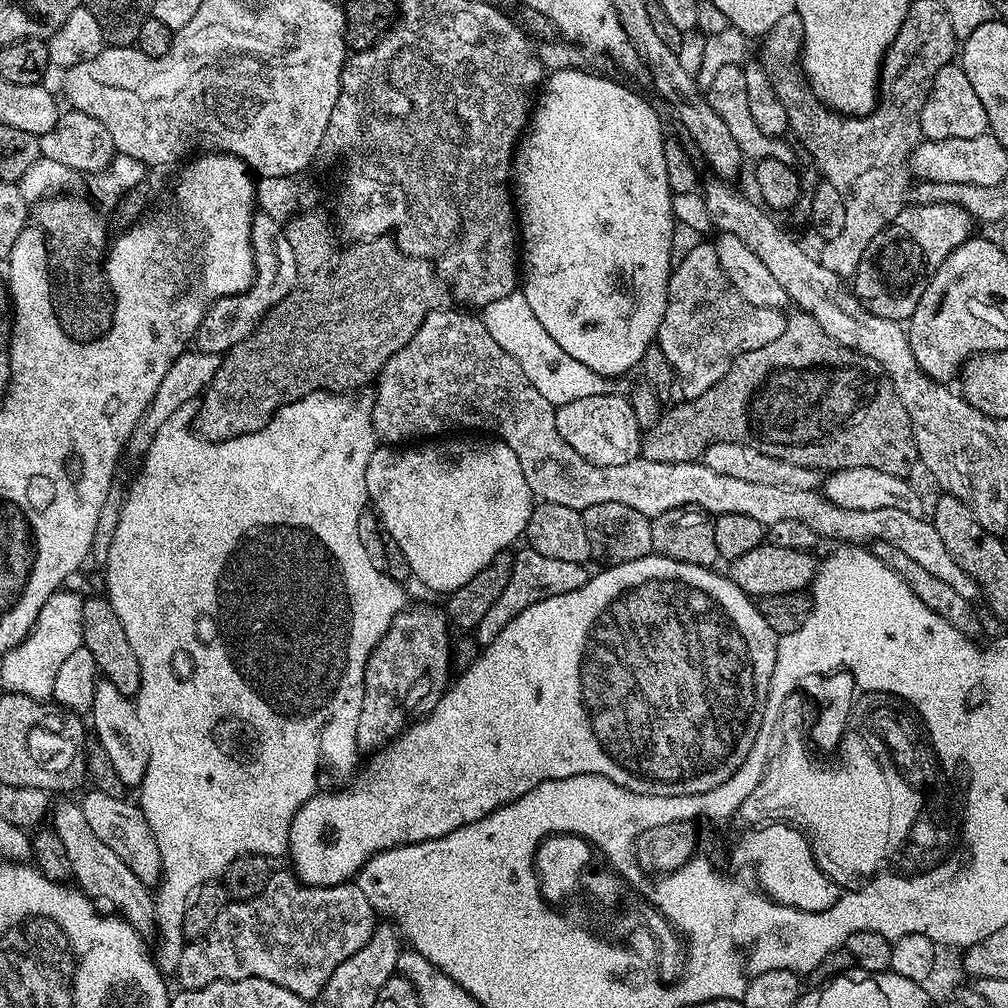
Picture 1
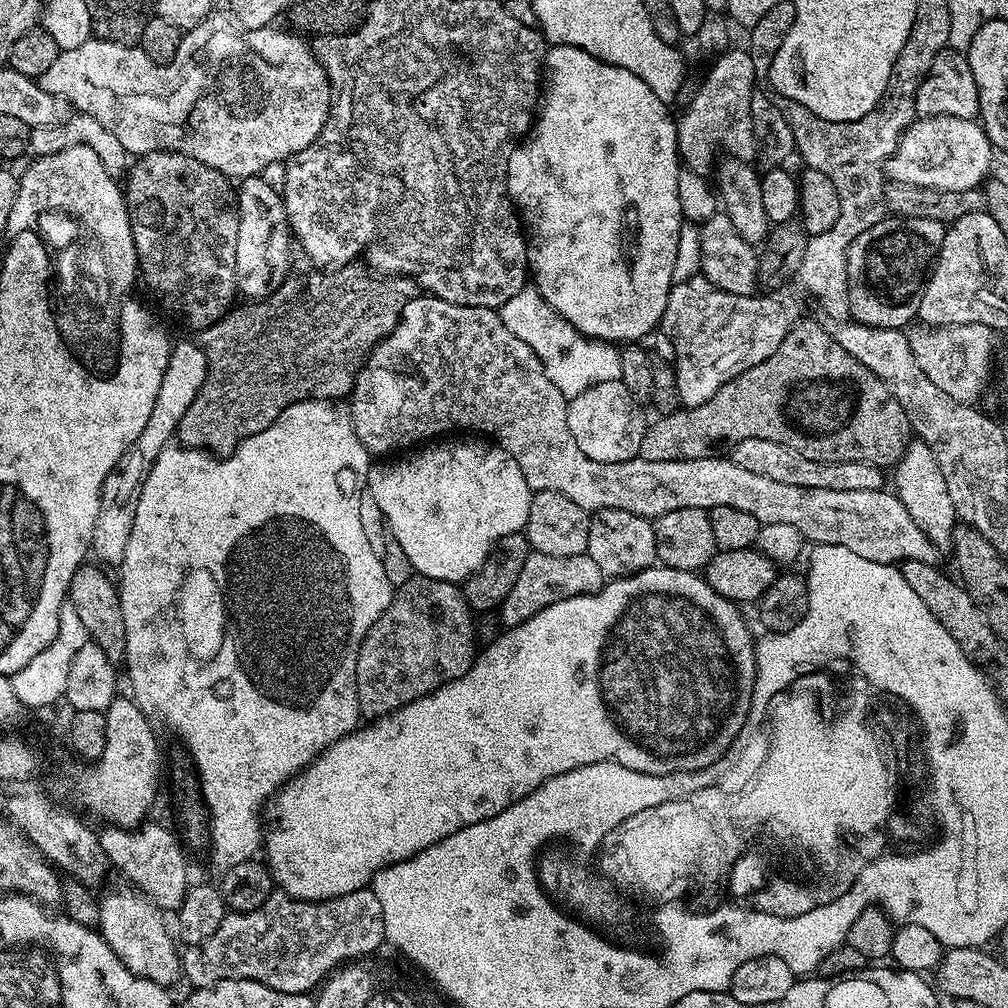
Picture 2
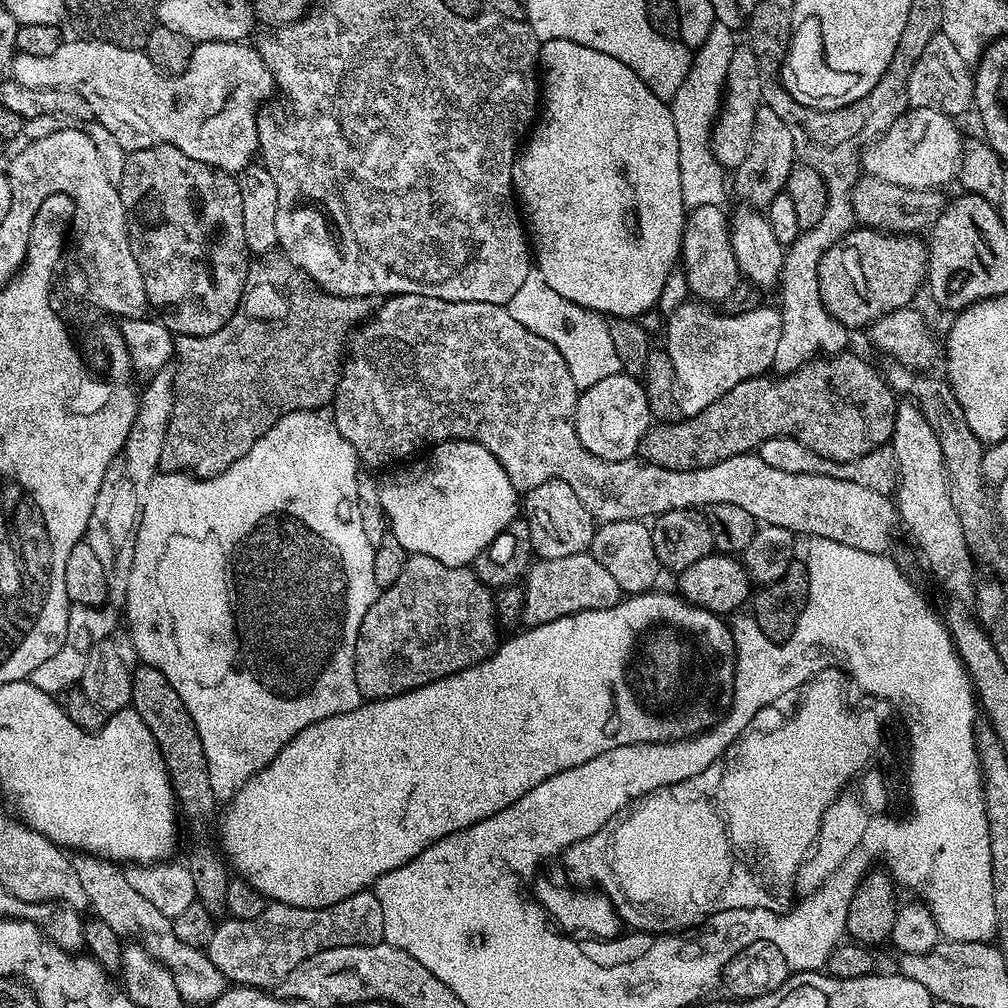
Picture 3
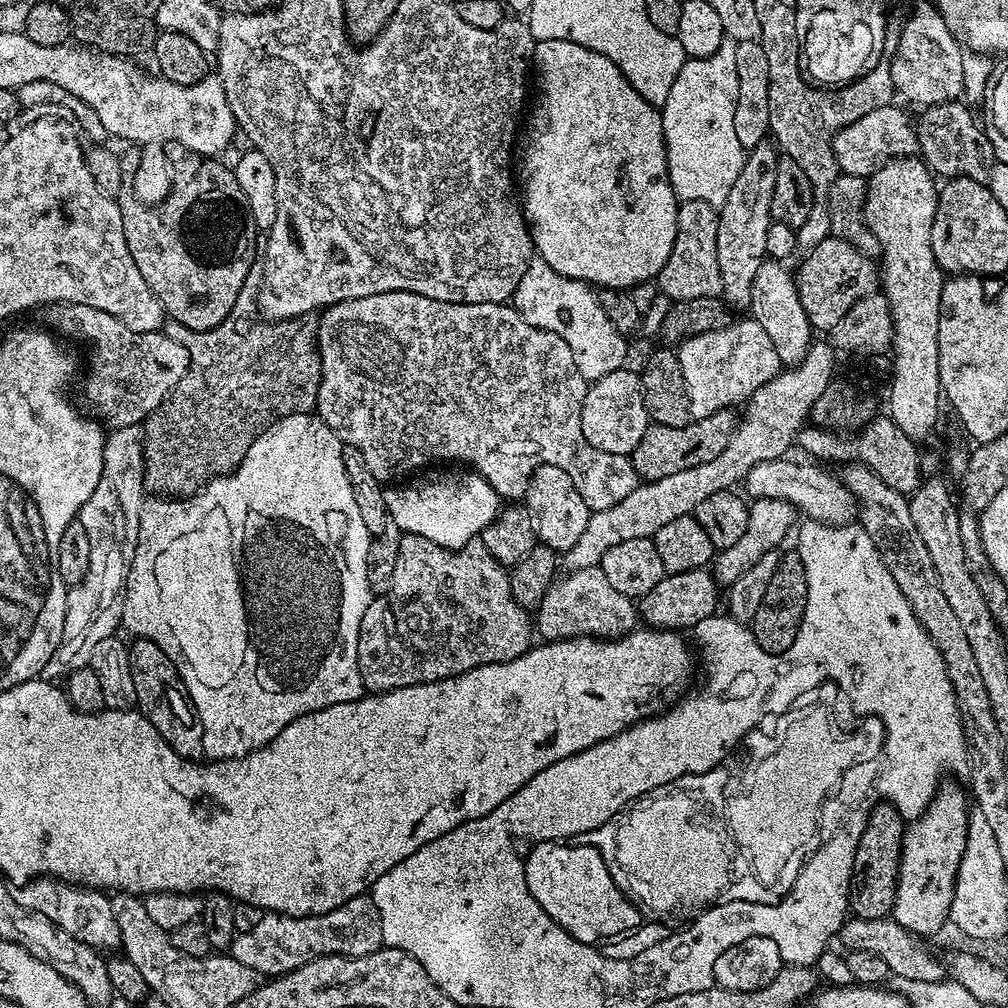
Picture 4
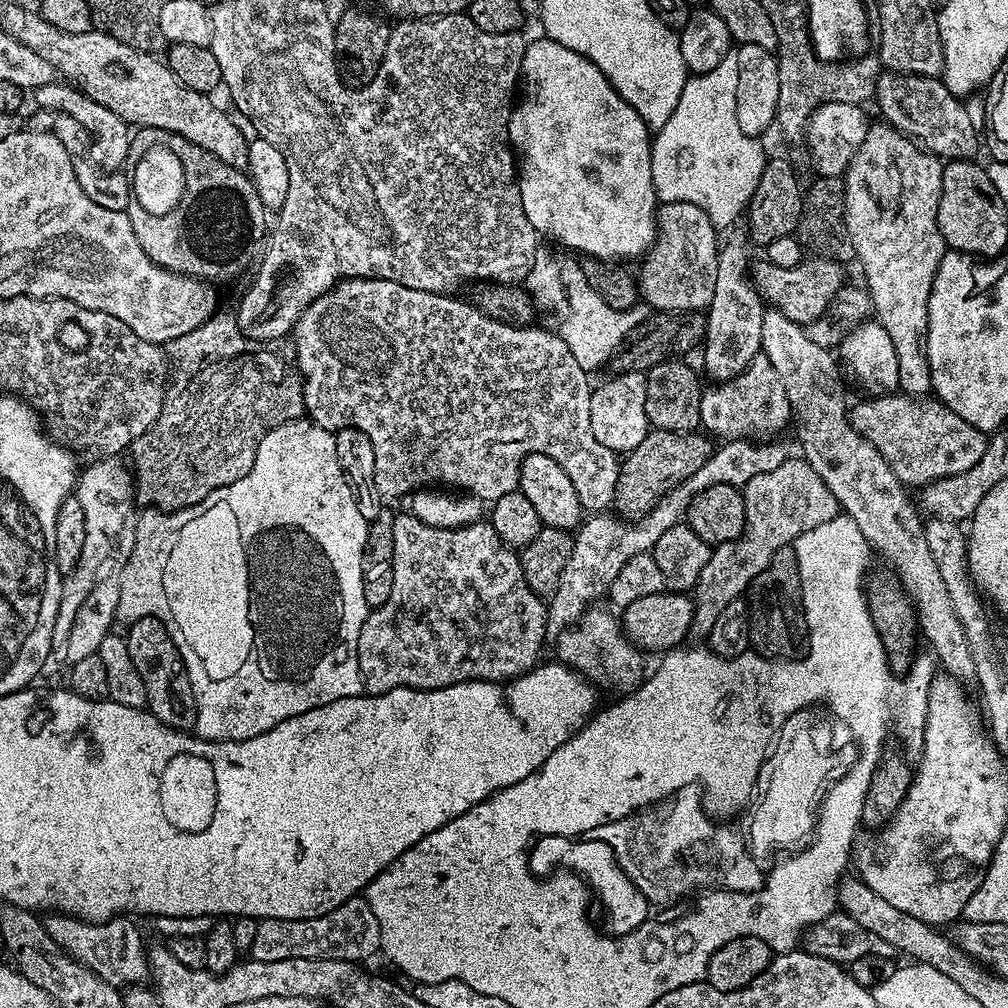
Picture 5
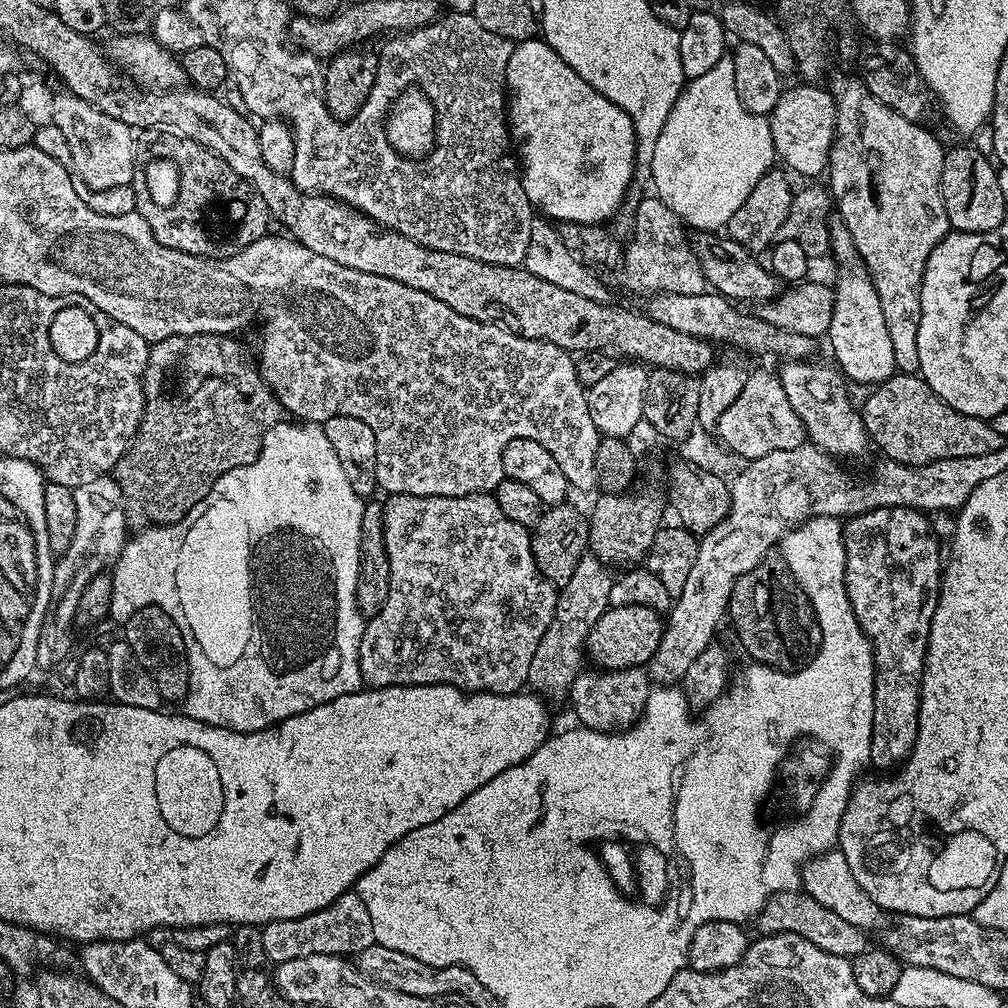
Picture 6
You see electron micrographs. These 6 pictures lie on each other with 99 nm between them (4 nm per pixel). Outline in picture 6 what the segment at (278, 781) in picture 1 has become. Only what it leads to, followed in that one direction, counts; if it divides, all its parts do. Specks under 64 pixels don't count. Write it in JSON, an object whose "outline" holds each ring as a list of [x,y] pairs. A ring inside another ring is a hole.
{"outline":[[[281,422],[275,424],[270,431],[262,438],[262,446],[260,454],[254,462],[250,462],[246,466],[238,466],[234,470],[230,470],[226,474],[222,474],[222,478],[218,478],[218,482],[214,482],[214,486],[210,490],[210,494],[204,499],[202,507],[191,518],[180,520],[176,524],[162,524],[155,528],[145,528],[137,531],[135,535],[124,545],[121,554],[114,561],[116,569],[110,572],[112,578],[112,606],[110,609],[111,619],[117,622],[123,622],[132,617],[140,608],[161,608],[166,610],[166,614],[170,614],[170,618],[174,618],[176,625],[182,630],[184,641],[186,642],[186,650],[188,651],[188,669],[190,670],[190,682],[188,683],[188,695],[182,701],[183,715],[194,718],[198,722],[206,722],[210,726],[218,726],[226,730],[234,730],[235,732],[257,732],[263,728],[268,728],[271,724],[282,722],[286,718],[290,718],[294,714],[302,714],[306,710],[310,710],[314,706],[322,706],[326,702],[334,702],[334,698],[342,698],[351,692],[361,691],[362,681],[360,679],[360,639],[364,633],[366,623],[365,617],[361,616],[358,610],[358,602],[356,601],[356,587],[358,586],[358,574],[360,573],[360,527],[362,526],[362,514],[364,513],[365,501],[358,495],[354,494],[354,486],[350,486],[350,481],[346,479],[346,470],[342,470],[342,462],[338,462],[338,454],[334,454],[334,446],[330,446],[330,442],[326,439],[323,427],[316,422]]]}

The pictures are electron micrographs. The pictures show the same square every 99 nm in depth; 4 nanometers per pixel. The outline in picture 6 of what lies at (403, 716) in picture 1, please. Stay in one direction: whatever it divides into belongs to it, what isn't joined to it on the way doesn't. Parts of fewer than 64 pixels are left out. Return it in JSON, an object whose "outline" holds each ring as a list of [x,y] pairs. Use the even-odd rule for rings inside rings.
{"outline":[[[487,492],[470,494],[469,496],[415,496],[414,494],[389,495],[384,505],[384,549],[390,562],[390,578],[388,579],[388,597],[386,606],[377,616],[365,623],[364,633],[360,639],[360,679],[368,688],[399,688],[414,684],[449,684],[462,692],[493,692],[494,694],[510,694],[519,692],[527,685],[530,674],[530,662],[534,659],[534,650],[538,650],[538,642],[542,642],[542,634],[546,634],[546,626],[550,626],[550,618],[554,618],[557,585],[538,570],[532,553],[532,533],[518,522],[510,522],[506,514],[502,514],[502,506],[498,506],[495,495]]]}

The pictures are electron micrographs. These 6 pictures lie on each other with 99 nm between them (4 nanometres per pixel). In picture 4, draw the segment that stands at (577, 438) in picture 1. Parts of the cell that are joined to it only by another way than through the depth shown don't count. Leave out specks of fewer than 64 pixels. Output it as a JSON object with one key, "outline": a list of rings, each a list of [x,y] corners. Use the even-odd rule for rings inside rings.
{"outline":[[[619,368],[591,381],[586,398],[582,402],[582,434],[586,442],[590,442],[590,446],[606,454],[628,456],[636,449],[650,423],[644,405],[640,372],[631,372],[630,368]]]}

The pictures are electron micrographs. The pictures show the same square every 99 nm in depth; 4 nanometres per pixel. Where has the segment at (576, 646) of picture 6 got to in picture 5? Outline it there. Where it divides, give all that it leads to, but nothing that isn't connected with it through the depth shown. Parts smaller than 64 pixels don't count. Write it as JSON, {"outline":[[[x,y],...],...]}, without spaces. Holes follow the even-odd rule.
{"outline":[[[729,440],[721,443],[707,462],[698,466],[698,470],[694,470],[692,476],[686,477],[681,484],[668,491],[668,495],[648,512],[643,522],[625,522],[612,514],[589,515],[580,527],[575,529],[572,553],[566,562],[566,570],[562,570],[560,575],[558,590],[550,600],[551,619],[555,623],[557,620],[562,624],[560,626],[567,625],[572,612],[576,618],[583,617],[595,605],[592,603],[599,596],[607,597],[608,587],[614,582],[618,570],[622,570],[622,566],[626,566],[630,558],[643,552],[651,553],[658,538],[662,538],[662,534],[666,534],[670,526],[679,524],[685,519],[688,506],[697,493],[715,484],[743,489],[744,485],[750,482],[750,478],[758,478],[758,474],[766,474],[767,471],[782,466],[782,462],[789,459],[790,452],[776,443],[780,442],[756,443],[751,440]]]}

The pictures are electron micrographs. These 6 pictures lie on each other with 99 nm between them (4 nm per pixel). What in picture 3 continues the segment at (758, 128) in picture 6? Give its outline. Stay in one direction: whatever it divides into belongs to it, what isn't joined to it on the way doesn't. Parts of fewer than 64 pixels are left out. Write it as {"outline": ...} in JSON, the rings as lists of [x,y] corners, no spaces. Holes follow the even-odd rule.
{"outline":[[[716,23],[703,46],[691,53],[692,65],[686,68],[682,86],[678,86],[678,94],[674,94],[670,102],[674,130],[678,130],[678,162],[682,174],[682,198],[685,209],[688,210],[725,203],[726,170],[716,161],[712,153],[712,126],[720,114],[721,104],[724,103],[726,72],[730,70],[730,57],[738,46],[736,36],[737,33],[730,26]]]}

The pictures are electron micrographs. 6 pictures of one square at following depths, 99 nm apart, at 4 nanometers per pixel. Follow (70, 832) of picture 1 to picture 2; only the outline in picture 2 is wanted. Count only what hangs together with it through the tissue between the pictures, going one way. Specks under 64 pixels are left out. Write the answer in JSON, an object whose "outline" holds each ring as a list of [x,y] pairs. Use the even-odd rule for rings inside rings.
{"outline":[[[123,887],[100,900],[98,931],[114,954],[118,954],[126,970],[171,989],[172,984],[181,983],[182,980],[182,952],[170,931],[169,921],[168,924],[164,921],[165,913],[143,892]]]}

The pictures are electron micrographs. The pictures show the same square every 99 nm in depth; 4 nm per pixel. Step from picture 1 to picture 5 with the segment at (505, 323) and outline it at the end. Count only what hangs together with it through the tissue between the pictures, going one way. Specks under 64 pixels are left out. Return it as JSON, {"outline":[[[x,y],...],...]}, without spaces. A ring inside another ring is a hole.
{"outline":[[[546,246],[538,248],[534,262],[528,270],[526,290],[535,301],[537,299],[544,307],[556,312],[555,327],[562,342],[570,346],[570,354],[574,354],[578,366],[592,374],[595,373],[595,368],[607,365],[622,338],[626,338],[626,334],[630,334],[634,326],[644,321],[645,313],[640,310],[619,312],[602,302],[590,282],[586,282],[586,274],[582,274],[580,269],[580,260],[573,258],[567,251],[556,251],[560,252],[551,252]]]}

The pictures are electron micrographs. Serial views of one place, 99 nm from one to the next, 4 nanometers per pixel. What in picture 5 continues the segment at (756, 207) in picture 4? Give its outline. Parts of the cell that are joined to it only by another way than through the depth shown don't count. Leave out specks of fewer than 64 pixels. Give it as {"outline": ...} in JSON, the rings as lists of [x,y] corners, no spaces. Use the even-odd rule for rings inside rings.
{"outline":[[[728,240],[719,245],[716,253],[716,277],[714,278],[714,298],[708,304],[706,315],[708,329],[704,332],[702,353],[704,352],[704,368],[713,376],[713,381],[723,382],[732,380],[738,374],[748,369],[748,364],[755,356],[761,355],[762,349],[762,318],[766,305],[760,298],[760,293],[753,288],[750,281],[750,255],[744,249],[740,240]]]}

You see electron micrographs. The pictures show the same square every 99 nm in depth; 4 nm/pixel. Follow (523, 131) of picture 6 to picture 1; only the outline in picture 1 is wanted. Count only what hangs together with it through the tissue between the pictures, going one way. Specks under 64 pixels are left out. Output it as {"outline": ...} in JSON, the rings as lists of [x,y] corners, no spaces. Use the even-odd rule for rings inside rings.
{"outline":[[[579,66],[555,69],[547,77],[543,88],[531,109],[530,123],[514,149],[510,169],[510,180],[514,185],[514,204],[518,209],[518,228],[523,240],[522,291],[526,302],[530,302],[530,310],[534,310],[534,318],[542,322],[546,334],[550,334],[550,338],[554,338],[554,342],[558,342],[558,346],[562,346],[566,354],[570,354],[570,358],[578,358],[578,362],[588,364],[590,370],[599,372],[601,377],[620,376],[623,372],[630,371],[647,354],[651,344],[653,347],[654,341],[660,335],[660,323],[666,314],[668,278],[674,267],[672,235],[678,232],[678,225],[672,214],[674,193],[670,190],[666,174],[666,133],[660,129],[659,114],[638,93],[631,92],[626,85],[619,84],[616,80],[607,80],[604,76],[583,72]]]}

